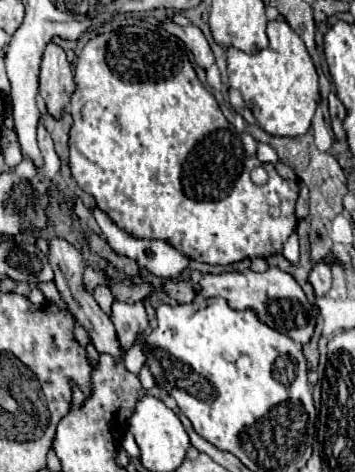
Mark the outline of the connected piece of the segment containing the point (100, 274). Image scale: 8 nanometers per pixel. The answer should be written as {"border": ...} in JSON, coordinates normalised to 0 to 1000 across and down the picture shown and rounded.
{"border":[[[248,566],[231,583],[231,591],[242,591],[242,608],[254,608],[254,621],[265,617],[265,608],[287,604],[287,595],[299,595],[299,578],[287,570],[259,570]]]}

